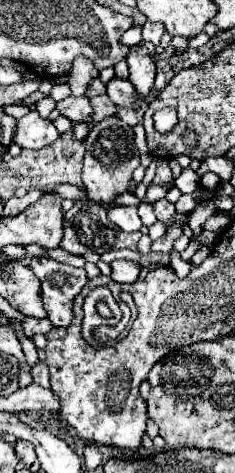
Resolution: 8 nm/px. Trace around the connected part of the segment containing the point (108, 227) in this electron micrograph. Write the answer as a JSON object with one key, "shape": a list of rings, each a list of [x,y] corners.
{"shape":[[[78,201],[70,211],[66,211],[64,215],[64,239],[60,243],[60,247],[68,253],[76,253],[76,255],[84,255],[88,251],[96,251],[98,255],[106,253],[106,251],[114,251],[114,249],[132,249],[138,251],[138,239],[142,237],[142,233],[126,233],[122,229],[116,229],[116,225],[112,225],[112,221],[108,219],[106,211],[100,209],[100,205],[92,205],[92,201]]]}

